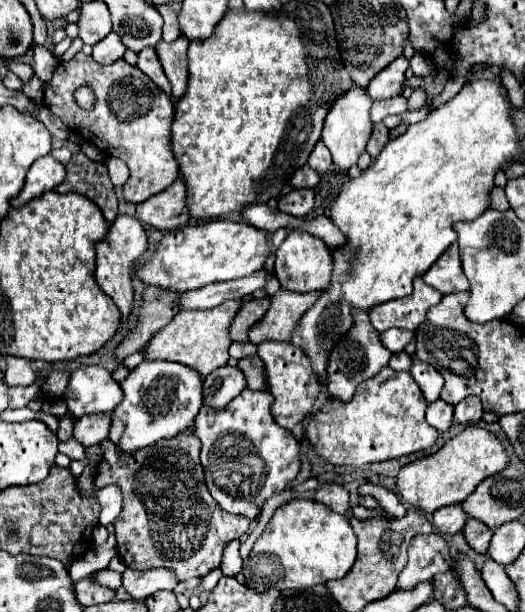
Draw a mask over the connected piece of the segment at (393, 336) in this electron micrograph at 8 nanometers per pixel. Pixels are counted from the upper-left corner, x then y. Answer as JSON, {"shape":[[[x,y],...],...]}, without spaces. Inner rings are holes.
{"shape":[[[390,328],[386,332],[380,334],[382,344],[390,350],[390,352],[402,352],[404,346],[412,340],[414,332],[412,330],[400,330],[400,328]]]}

